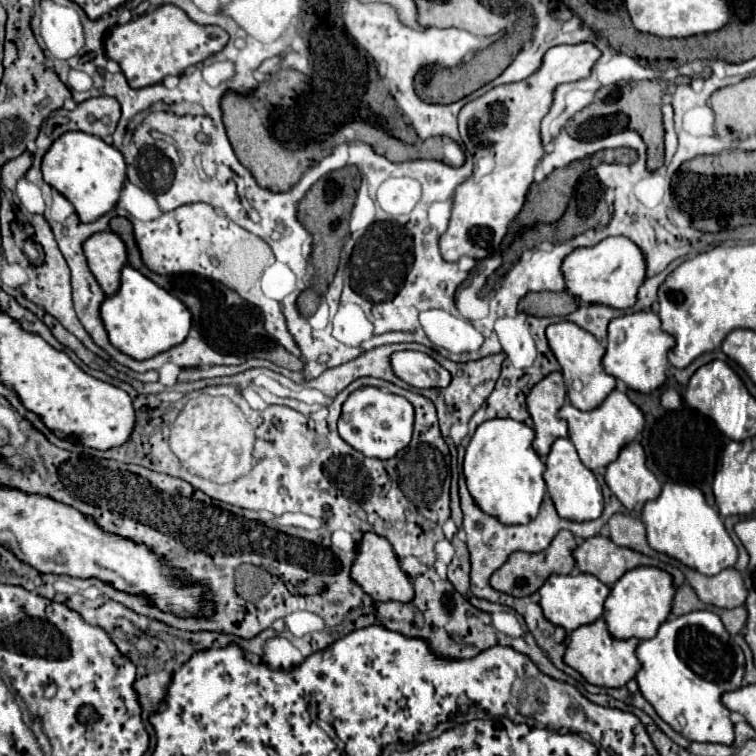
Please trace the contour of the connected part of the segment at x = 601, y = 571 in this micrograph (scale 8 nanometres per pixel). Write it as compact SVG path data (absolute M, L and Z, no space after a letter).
M605 535L585 539L583 545L575 549L575 561L583 573L589 571L609 587L635 567L655 565L653 557L635 553L633 549L627 547L619 547Z

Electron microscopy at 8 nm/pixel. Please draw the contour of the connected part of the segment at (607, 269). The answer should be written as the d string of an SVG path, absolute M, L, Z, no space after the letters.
M607 237L593 247L575 249L563 261L563 275L567 291L587 303L611 305L617 309L629 309L637 303L639 289L647 277L647 259L637 243L627 237Z

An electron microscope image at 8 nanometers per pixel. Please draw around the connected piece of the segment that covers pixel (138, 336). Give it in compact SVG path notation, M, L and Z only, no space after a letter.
M125 265L121 271L119 291L103 301L101 319L111 345L137 361L155 357L183 343L191 329L191 311L177 297L155 285L131 265Z

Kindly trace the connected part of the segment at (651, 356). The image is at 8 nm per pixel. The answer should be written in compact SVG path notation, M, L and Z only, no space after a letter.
M639 311L623 315L609 325L609 343L603 357L603 367L615 379L621 379L627 387L651 393L663 385L667 377L667 353L675 345L675 339L661 329L661 319L653 311Z

